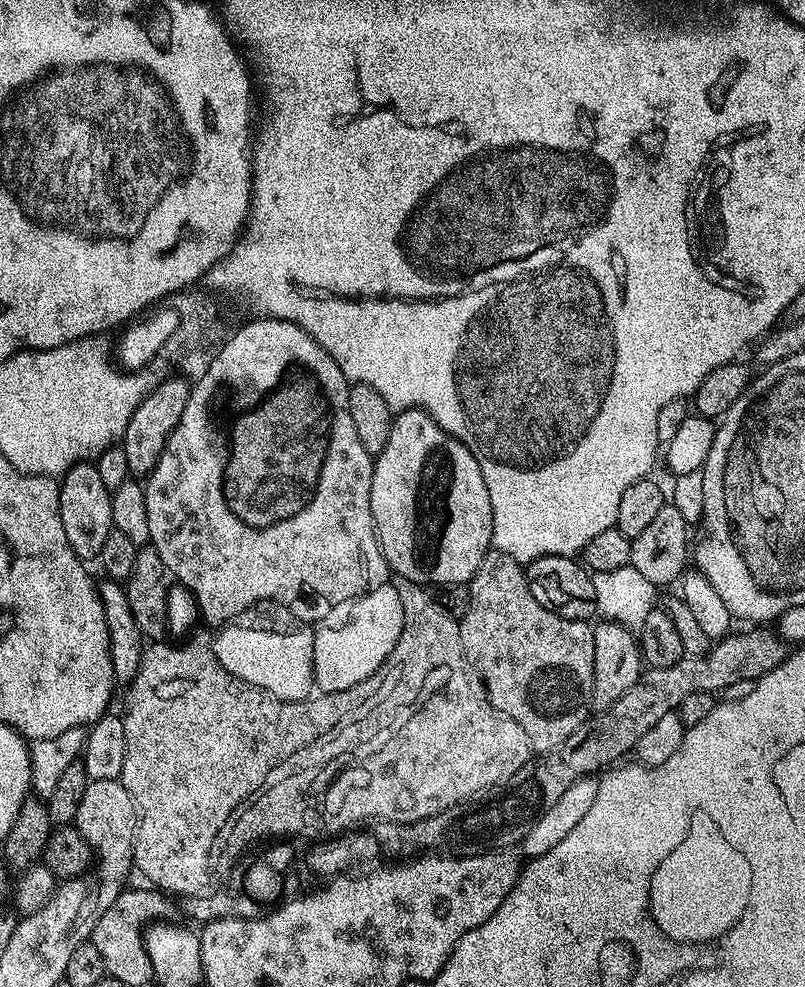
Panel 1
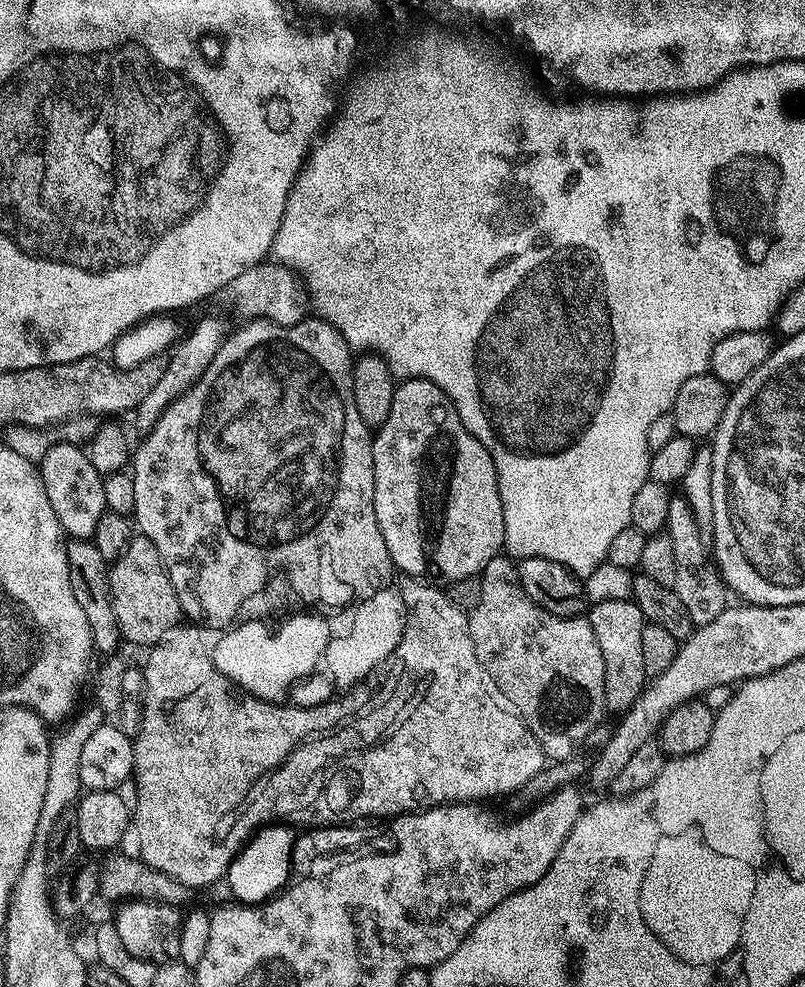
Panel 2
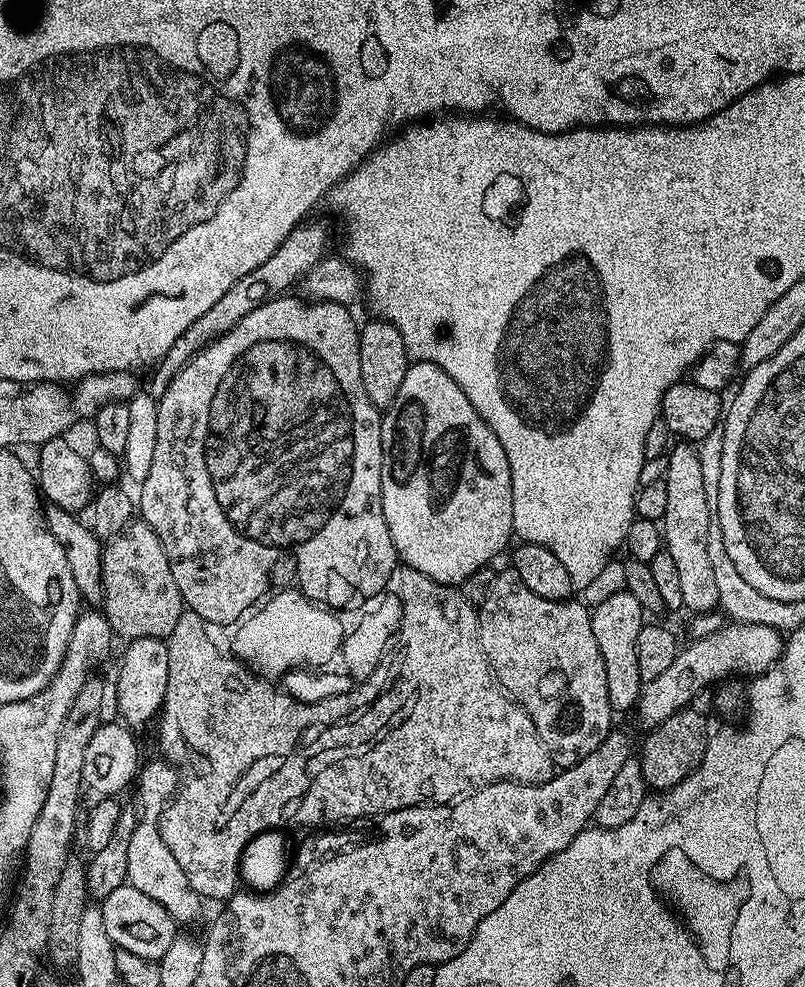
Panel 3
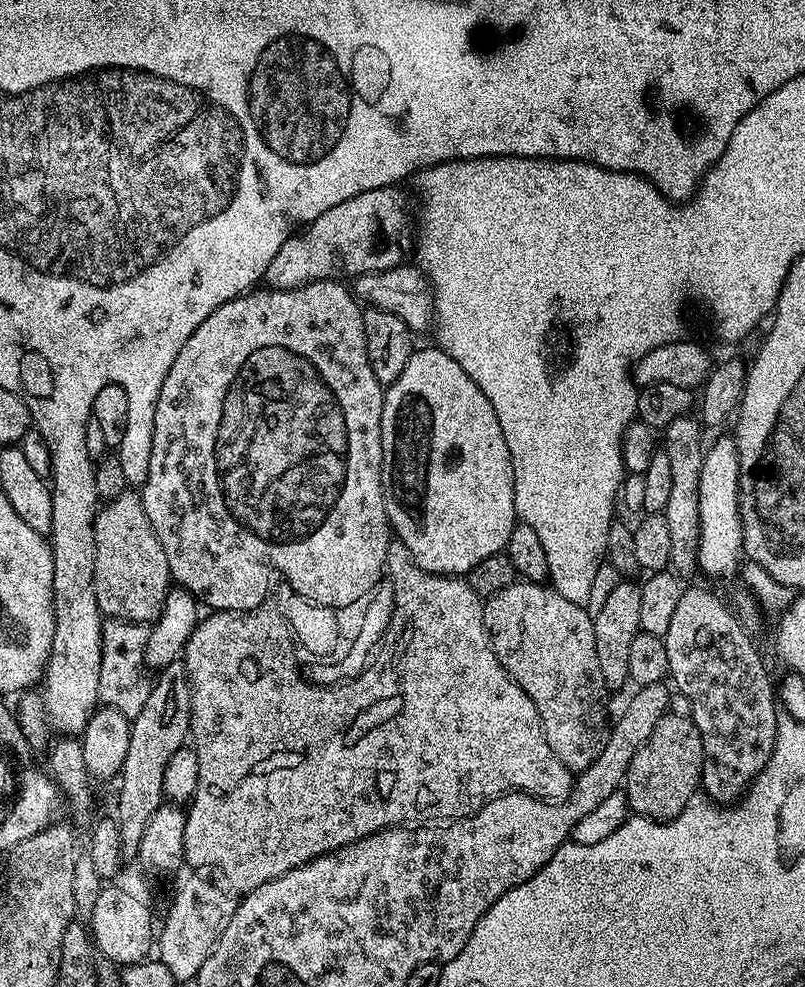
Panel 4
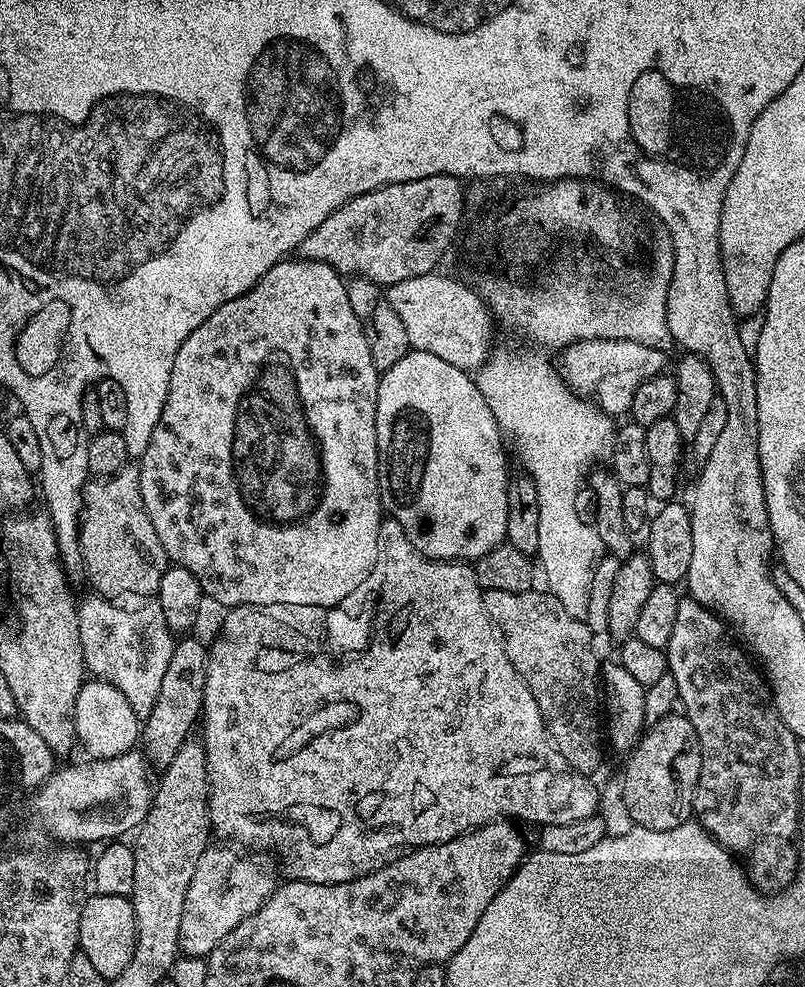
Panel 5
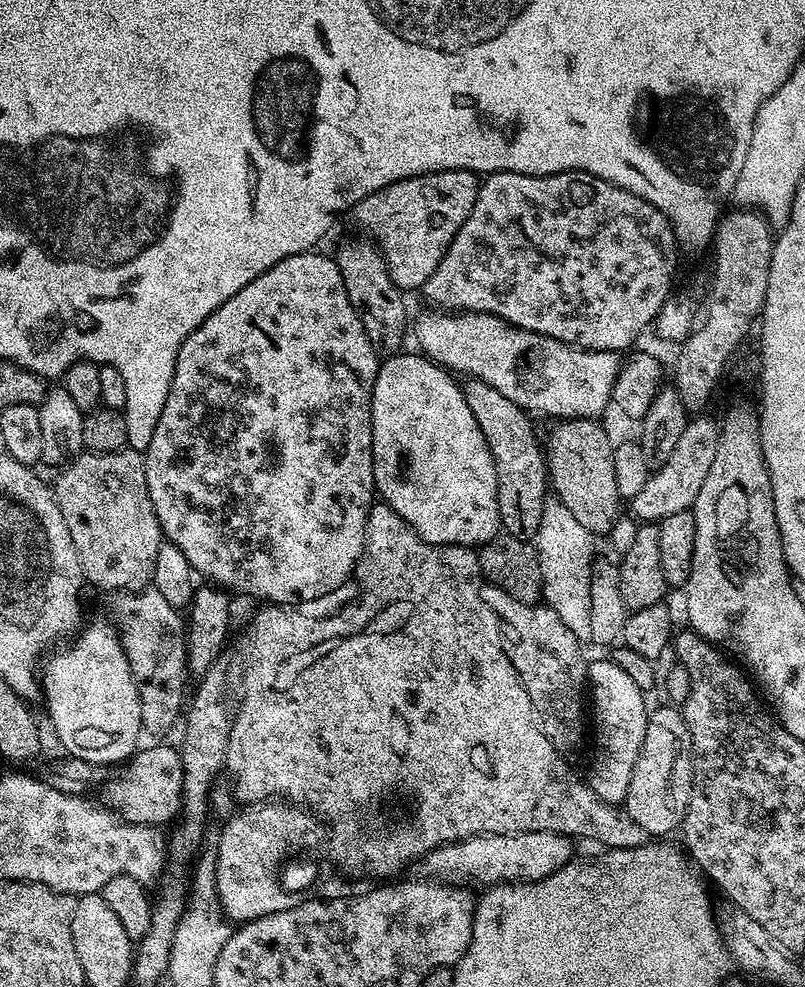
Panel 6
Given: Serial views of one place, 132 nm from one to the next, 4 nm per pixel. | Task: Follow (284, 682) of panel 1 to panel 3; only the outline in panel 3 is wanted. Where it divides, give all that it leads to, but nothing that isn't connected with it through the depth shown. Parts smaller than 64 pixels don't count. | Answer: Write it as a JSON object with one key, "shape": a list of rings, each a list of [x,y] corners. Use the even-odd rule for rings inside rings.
{"shape":[[[296,596],[279,598],[276,605],[243,628],[236,639],[233,655],[246,666],[256,663],[257,667],[266,669],[266,673],[282,675],[288,672],[291,664],[326,661],[337,649],[341,627],[342,624],[334,619],[332,612],[317,612]]]}

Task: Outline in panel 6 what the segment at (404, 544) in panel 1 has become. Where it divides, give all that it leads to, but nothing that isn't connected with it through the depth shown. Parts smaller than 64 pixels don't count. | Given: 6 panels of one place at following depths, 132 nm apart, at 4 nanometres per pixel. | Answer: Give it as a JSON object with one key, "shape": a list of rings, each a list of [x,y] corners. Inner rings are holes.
{"shape":[[[392,354],[388,360],[379,365],[376,370],[376,381],[372,391],[372,469],[376,492],[383,503],[388,504],[402,519],[411,526],[428,544],[462,544],[465,546],[483,546],[496,536],[501,535],[500,511],[498,510],[498,474],[494,470],[494,458],[490,454],[490,446],[482,434],[482,426],[474,416],[464,397],[463,387],[457,377],[449,369],[435,364],[423,354],[404,356]]]}

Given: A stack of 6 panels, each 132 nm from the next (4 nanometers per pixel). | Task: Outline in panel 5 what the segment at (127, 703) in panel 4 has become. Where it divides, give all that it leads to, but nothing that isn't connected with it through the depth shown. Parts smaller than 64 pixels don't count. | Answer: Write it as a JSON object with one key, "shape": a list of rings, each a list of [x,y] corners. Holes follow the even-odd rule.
{"shape":[[[89,592],[81,597],[77,605],[79,614],[79,640],[82,642],[85,669],[95,678],[104,680],[114,686],[130,703],[131,708],[140,719],[149,716],[158,693],[162,688],[163,675],[166,674],[167,663],[173,654],[176,638],[162,614],[159,603],[144,602],[138,608],[122,608],[115,601],[96,592]]]}

